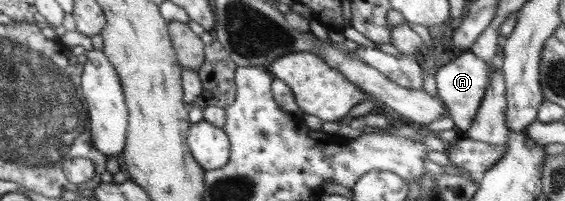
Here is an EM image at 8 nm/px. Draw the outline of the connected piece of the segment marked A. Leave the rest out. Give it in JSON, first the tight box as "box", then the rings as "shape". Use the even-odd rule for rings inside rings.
{"box":[435,51,491,133],"shape":[[[467,51],[452,62],[436,69],[436,72],[435,84],[439,91],[439,99],[447,106],[448,116],[453,119],[454,126],[464,133],[471,126],[481,107],[481,101],[487,91],[491,68],[485,64],[485,60],[481,60],[473,52]]]}

